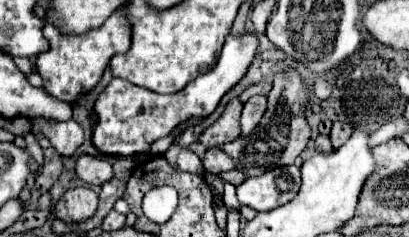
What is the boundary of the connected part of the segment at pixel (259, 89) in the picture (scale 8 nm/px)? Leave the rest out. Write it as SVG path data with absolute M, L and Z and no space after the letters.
M263 81L260 84L252 85L246 90L242 91L242 95L240 95L240 99L242 99L243 103L246 103L246 101L248 101L248 99L255 94L261 94L267 97L271 89L272 89L272 84L267 81Z

